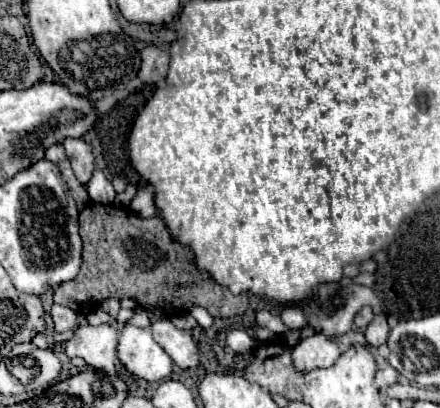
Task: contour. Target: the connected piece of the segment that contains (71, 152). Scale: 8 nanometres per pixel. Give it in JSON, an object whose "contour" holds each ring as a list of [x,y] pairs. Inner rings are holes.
{"contour":[[[68,137],[64,139],[64,147],[66,147],[66,155],[72,163],[74,175],[76,179],[86,185],[92,177],[92,171],[96,169],[96,157],[94,157],[94,147],[90,143],[86,143],[84,139],[74,139]]]}

